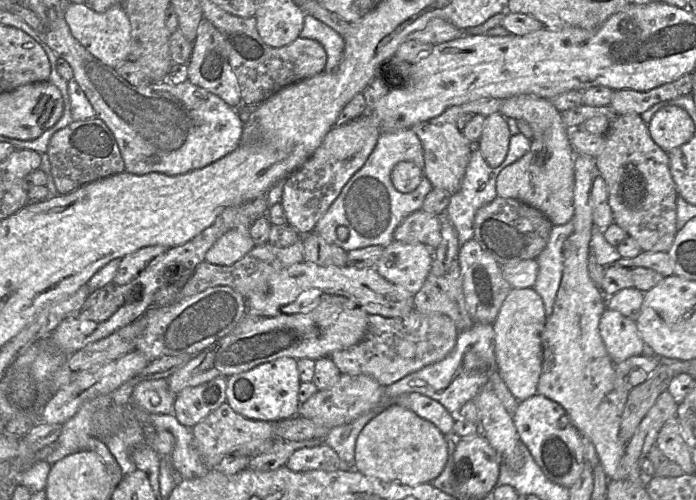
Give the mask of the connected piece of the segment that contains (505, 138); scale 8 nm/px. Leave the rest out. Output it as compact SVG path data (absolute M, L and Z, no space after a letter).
M501 113L485 117L477 148L490 167L497 168L503 163L508 153L511 136L506 118Z

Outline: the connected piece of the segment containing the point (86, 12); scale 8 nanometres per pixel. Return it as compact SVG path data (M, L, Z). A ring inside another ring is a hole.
M70 3L64 18L73 37L102 63L116 68L129 59L131 25L123 4L113 5L106 11L98 13L86 3Z

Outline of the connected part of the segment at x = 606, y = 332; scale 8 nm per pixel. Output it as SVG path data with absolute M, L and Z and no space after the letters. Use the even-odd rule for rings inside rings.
M605 309L600 318L599 332L614 363L642 355L646 350L636 322L616 310Z

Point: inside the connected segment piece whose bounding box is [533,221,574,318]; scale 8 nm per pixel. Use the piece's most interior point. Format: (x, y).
(550, 261)

